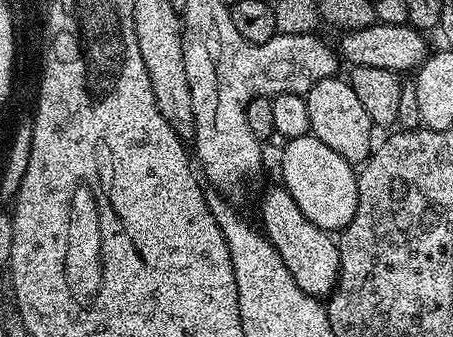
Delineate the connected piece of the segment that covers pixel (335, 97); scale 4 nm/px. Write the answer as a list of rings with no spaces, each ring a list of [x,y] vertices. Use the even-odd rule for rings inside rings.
[[[333,77],[318,81],[308,91],[306,98],[310,109],[311,134],[315,135],[318,141],[322,141],[322,145],[334,149],[334,153],[338,153],[338,157],[342,157],[346,162],[353,165],[363,164],[374,150],[374,125],[370,117],[366,117],[366,108],[358,101],[347,78]]]

